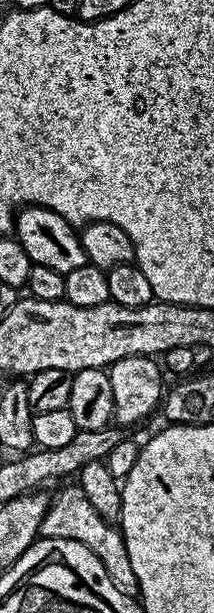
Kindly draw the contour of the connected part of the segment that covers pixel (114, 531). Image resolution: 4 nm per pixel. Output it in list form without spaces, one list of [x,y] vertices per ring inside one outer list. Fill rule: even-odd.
[[[72,483],[69,489],[62,490],[57,497],[53,496],[49,500],[48,510],[42,519],[40,537],[70,539],[82,543],[87,549],[94,551],[94,555],[98,555],[102,567],[106,567],[106,575],[114,579],[114,587],[118,587],[122,595],[136,597],[139,594],[138,575],[134,575],[134,567],[130,564],[124,534],[113,522],[102,519],[102,515],[98,515],[90,499],[86,499],[86,491],[82,491],[79,484]]]

